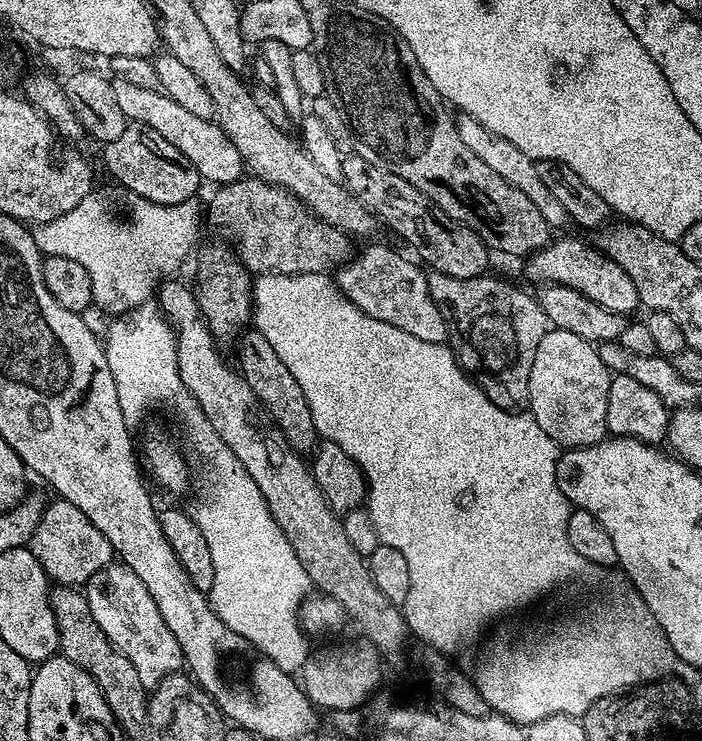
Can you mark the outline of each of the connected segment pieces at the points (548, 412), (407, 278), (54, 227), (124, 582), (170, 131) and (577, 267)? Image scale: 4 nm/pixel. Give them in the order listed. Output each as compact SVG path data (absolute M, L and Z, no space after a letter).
M549 327L542 342L538 342L538 350L534 350L534 366L530 366L530 414L561 449L596 444L609 435L606 398L610 398L612 378L613 373L602 362L600 349L593 341L578 338L570 330Z
M372 244L365 252L357 251L347 264L340 265L334 279L340 292L346 294L346 298L350 298L350 302L354 302L358 310L370 314L370 318L390 322L390 326L398 326L398 330L406 330L406 334L414 334L414 338L422 338L422 342L443 344L449 339L448 324L438 310L434 298L430 298L425 269L415 259L412 260L407 260L402 253L395 252L384 244Z
M95 195L82 198L74 210L54 218L49 224L41 224L31 229L34 242L44 256L70 258L70 262L78 262L86 266L90 273L92 287L92 303L98 309L109 312L109 317L115 318L122 312L128 312L140 304L147 304L153 299L154 289L160 281L176 274L184 264L184 259L197 247L196 235L202 224L202 208L196 205L195 199L181 204L155 204L149 200L133 199L132 213L128 216L128 224L119 224L108 213L108 208Z
M111 562L104 569L98 570L86 583L86 595L90 602L90 614L94 614L94 622L102 626L102 634L106 634L112 647L130 658L130 666L138 670L138 678L142 678L144 688L155 688L167 676L185 667L178 638L174 638L174 634L170 634L170 626L162 622L162 614L158 606L154 606L150 590L142 586L142 578L138 578L138 574L134 574L134 570L130 570L127 564Z
M112 80L114 88L114 99L118 101L118 107L129 122L150 126L154 134L162 134L170 146L182 150L190 162L200 171L201 181L212 183L212 186L223 186L232 184L235 180L241 179L245 175L246 169L242 154L238 154L238 146L230 142L230 138L220 129L215 119L207 120L198 118L194 114L188 113L183 106L178 106L174 98L170 98L159 88L146 90L146 86L133 86L131 82L125 80Z
M568 236L565 240L553 239L544 248L527 257L528 276L532 280L540 280L541 285L561 284L572 287L596 302L606 310L617 312L627 317L635 308L641 307L638 290L634 282L630 282L630 274L618 266L609 256L604 255L599 247L587 244L584 240L575 240Z

